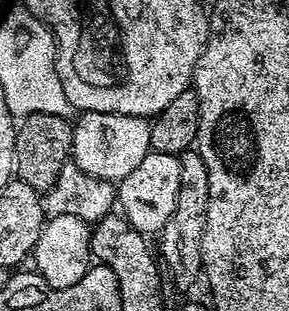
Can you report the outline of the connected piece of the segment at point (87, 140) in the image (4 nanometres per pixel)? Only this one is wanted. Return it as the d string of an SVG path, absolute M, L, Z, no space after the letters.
M99 112L96 116L98 136L90 136L91 117L89 115L79 115L77 120L73 125L72 160L73 163L80 166L80 170L84 170L86 174L92 174L92 178L119 182L131 174L132 170L136 169L136 166L152 151L150 147L152 124L145 116L125 116L124 114Z

